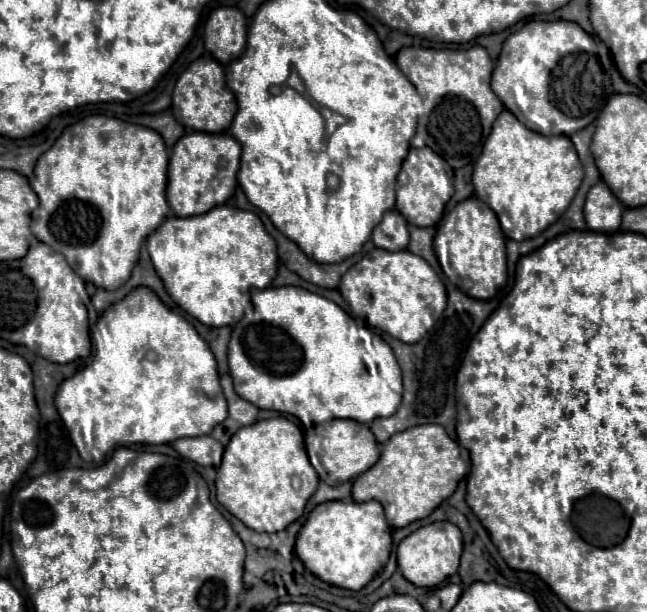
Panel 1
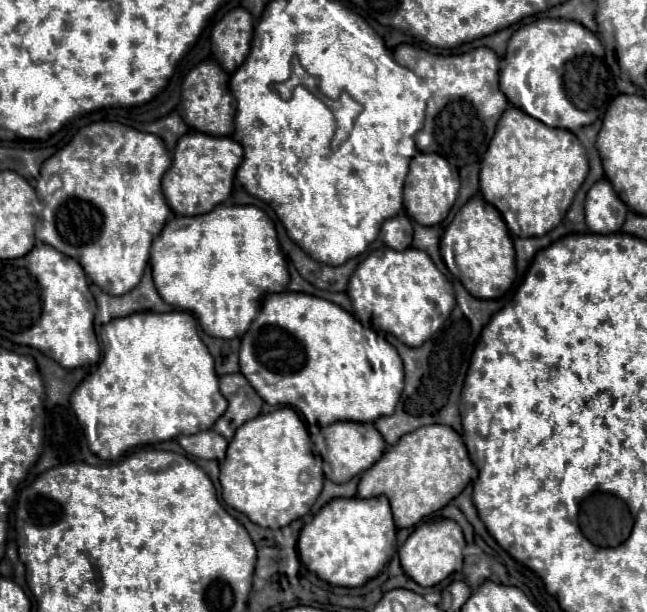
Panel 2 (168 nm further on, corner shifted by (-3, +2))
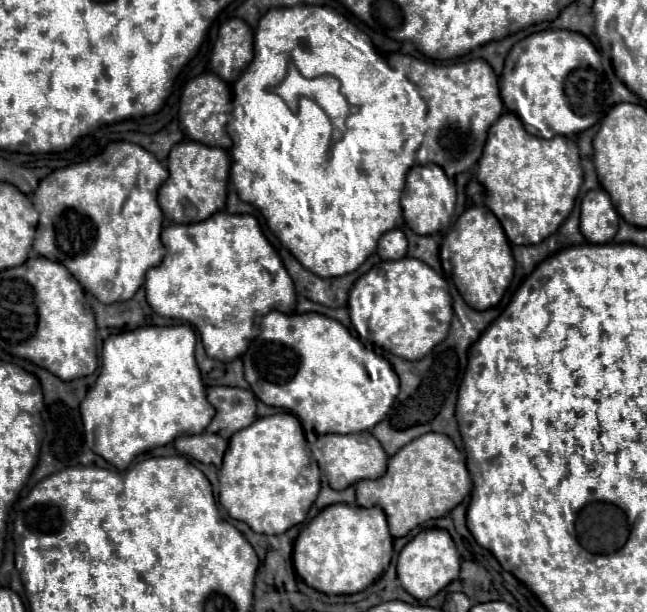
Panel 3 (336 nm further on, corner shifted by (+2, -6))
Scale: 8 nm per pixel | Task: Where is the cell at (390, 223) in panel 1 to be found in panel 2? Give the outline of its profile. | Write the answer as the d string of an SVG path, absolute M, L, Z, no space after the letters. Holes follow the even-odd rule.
M400 213L400 215L384 221L380 237L388 247L392 247L396 251L408 249L412 245L412 223L410 223L408 215Z

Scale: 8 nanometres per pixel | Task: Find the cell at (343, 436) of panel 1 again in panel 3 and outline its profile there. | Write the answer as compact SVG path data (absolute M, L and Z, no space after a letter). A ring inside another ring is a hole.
M369 431L348 435L319 435L311 450L321 470L322 484L329 485L337 491L345 489L345 487L349 487L361 479L377 479L385 473L387 453L383 451L381 443Z

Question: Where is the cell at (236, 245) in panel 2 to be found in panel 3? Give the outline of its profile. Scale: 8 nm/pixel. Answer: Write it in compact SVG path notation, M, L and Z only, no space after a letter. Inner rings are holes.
M217 211L213 217L193 225L169 225L163 229L161 241L167 249L167 255L157 267L147 271L147 301L155 313L193 325L199 331L209 357L233 361L235 357L243 355L253 333L253 319L257 315L263 315L271 309L293 313L293 281L253 215L231 215L227 211Z

